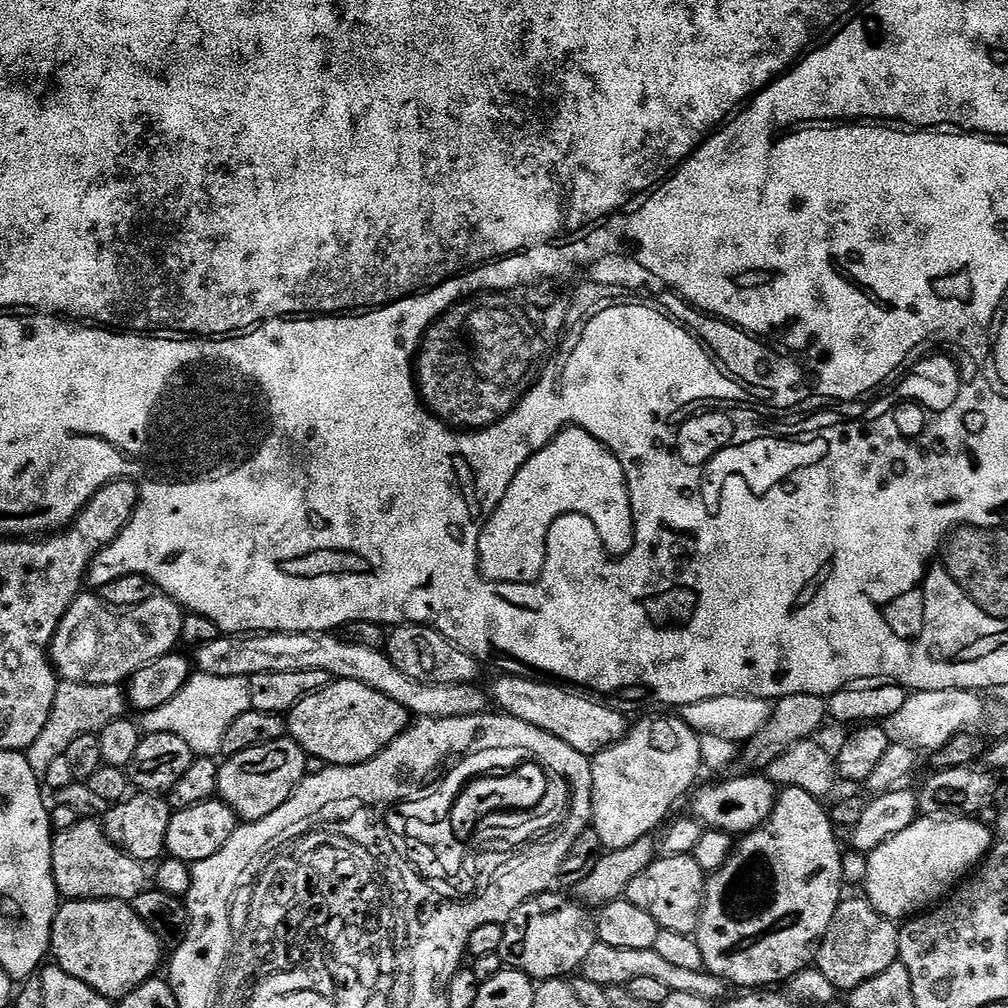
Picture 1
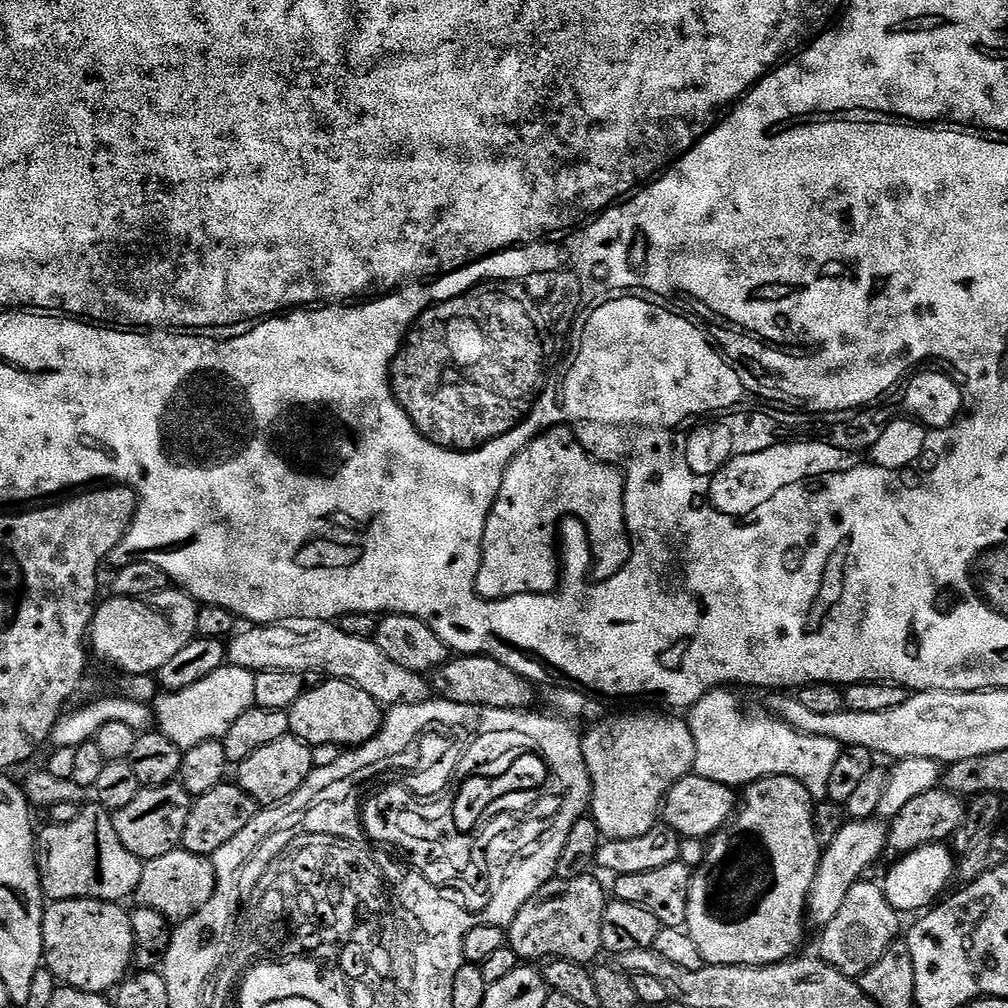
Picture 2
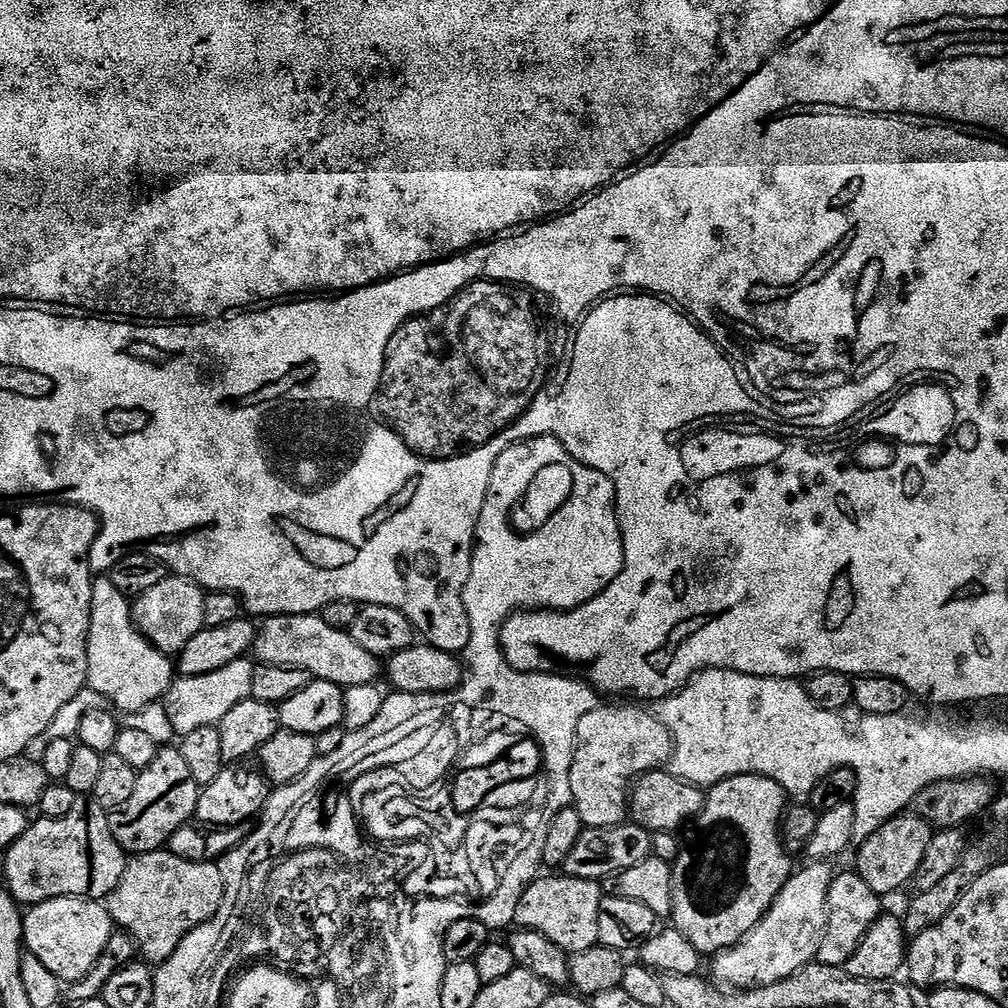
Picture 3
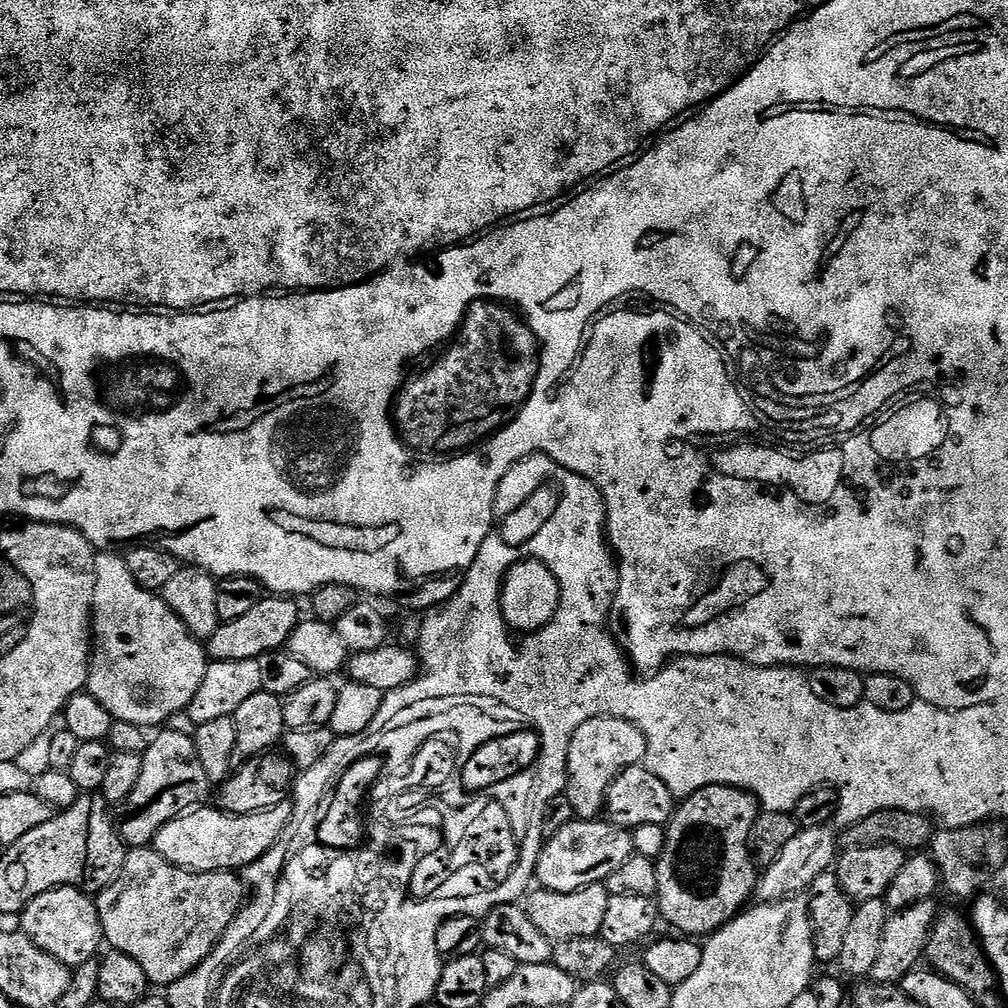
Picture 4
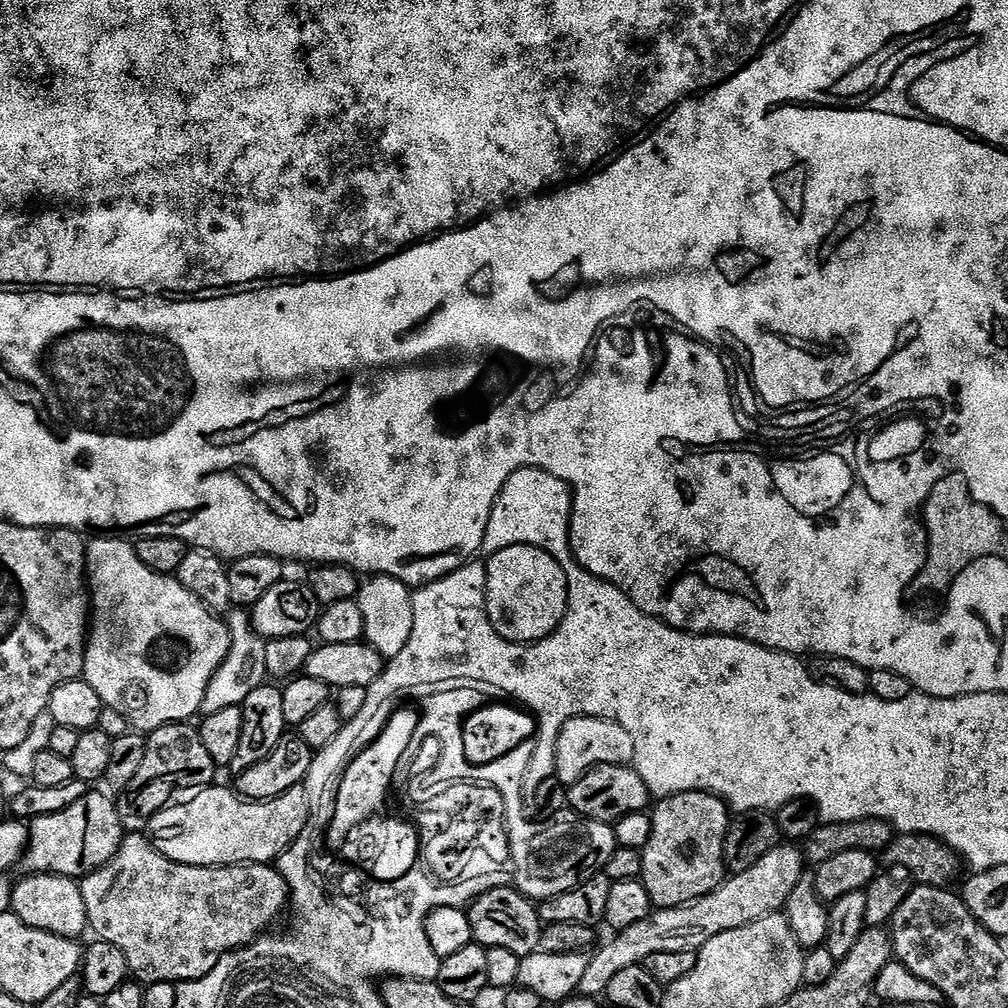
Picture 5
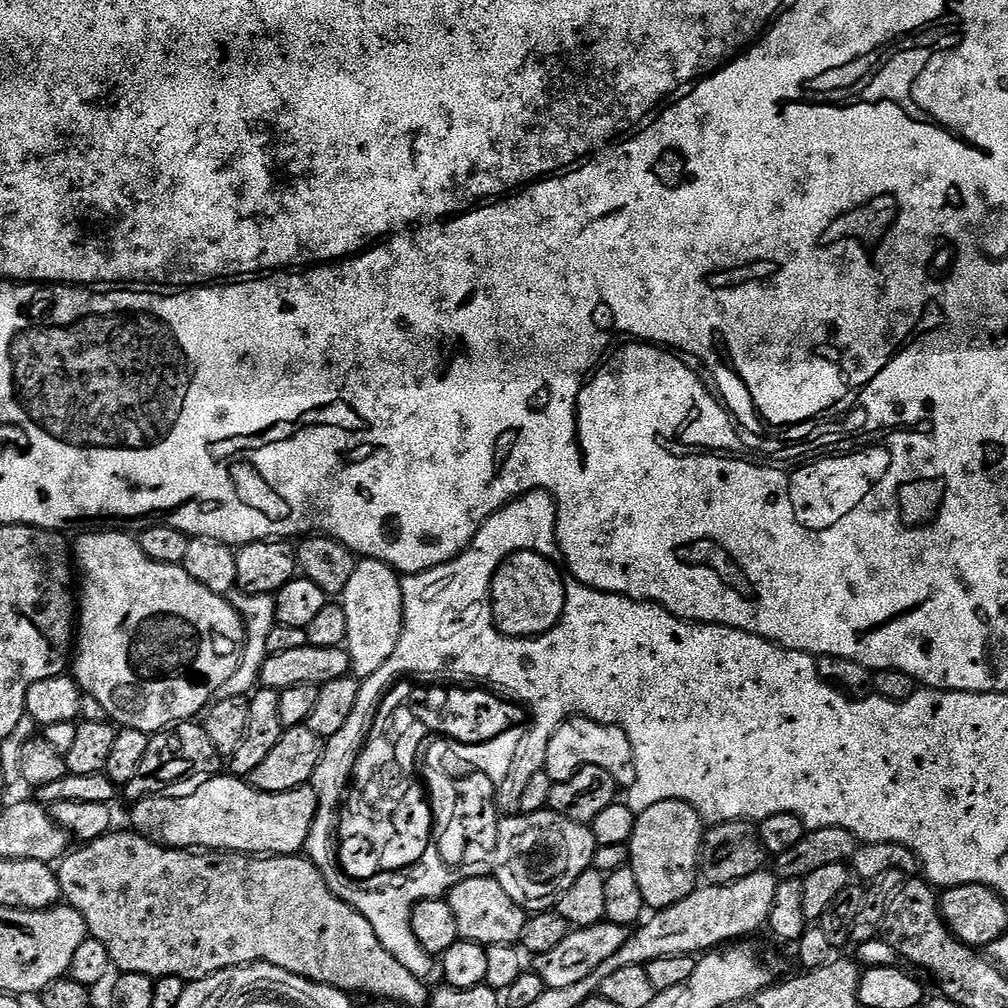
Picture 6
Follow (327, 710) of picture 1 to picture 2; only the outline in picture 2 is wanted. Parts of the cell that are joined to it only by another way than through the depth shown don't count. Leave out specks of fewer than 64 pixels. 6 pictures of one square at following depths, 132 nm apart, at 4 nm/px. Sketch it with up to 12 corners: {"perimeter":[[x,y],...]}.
{"perimeter":[[331,678],[287,709],[291,735],[351,750],[380,729],[385,709]]}

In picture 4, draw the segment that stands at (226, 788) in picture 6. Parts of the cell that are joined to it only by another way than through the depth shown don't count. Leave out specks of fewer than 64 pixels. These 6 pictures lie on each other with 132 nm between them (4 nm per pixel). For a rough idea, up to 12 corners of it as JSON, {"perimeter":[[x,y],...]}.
{"perimeter":[[288,802],[254,814],[197,806],[154,847],[187,872],[243,870],[281,843]]}

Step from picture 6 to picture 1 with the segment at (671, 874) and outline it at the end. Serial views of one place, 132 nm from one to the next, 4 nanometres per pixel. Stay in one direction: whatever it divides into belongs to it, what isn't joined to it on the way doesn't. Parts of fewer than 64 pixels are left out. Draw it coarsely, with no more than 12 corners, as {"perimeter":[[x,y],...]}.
{"perimeter":[[785,787],[707,877],[707,972],[768,990],[844,892],[827,807]]}

